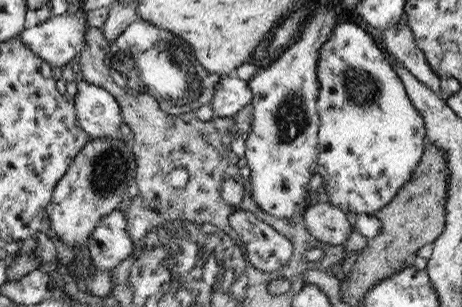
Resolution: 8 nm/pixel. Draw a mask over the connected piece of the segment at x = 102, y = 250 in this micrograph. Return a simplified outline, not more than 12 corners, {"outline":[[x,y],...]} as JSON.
{"outline":[[127,212],[106,214],[89,239],[98,270],[111,272],[134,252]]}

